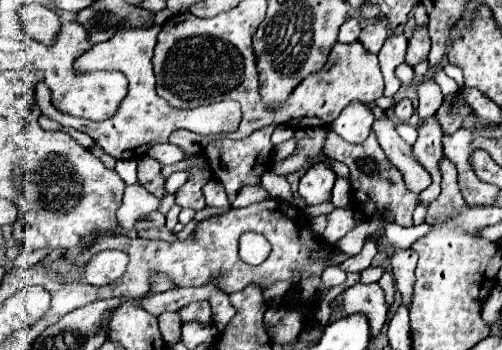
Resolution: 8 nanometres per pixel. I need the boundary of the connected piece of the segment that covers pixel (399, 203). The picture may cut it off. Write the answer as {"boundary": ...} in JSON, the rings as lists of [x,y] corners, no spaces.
{"boundary":[[[330,132],[324,142],[324,156],[344,162],[350,168],[350,184],[354,190],[354,206],[356,206],[354,210],[362,212],[364,218],[392,212],[396,224],[400,224],[400,226],[412,224],[412,212],[416,208],[418,196],[412,194],[404,186],[400,172],[388,162],[388,158],[384,158],[384,152],[380,150],[380,144],[378,144],[374,132],[370,132],[370,136],[362,144],[348,144],[338,134]]]}

